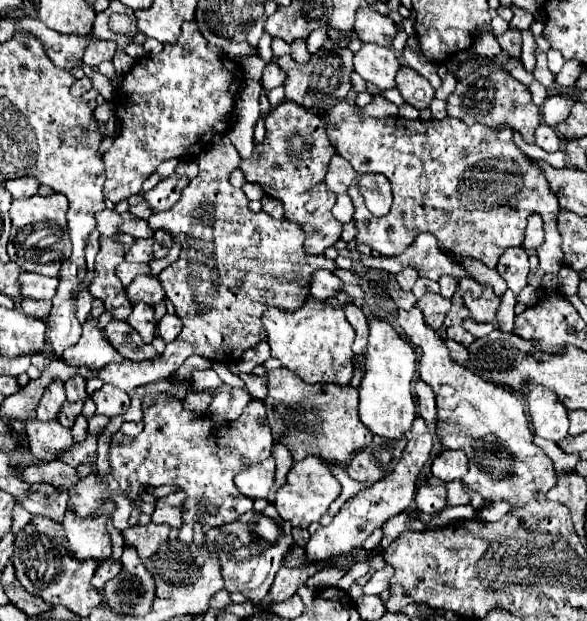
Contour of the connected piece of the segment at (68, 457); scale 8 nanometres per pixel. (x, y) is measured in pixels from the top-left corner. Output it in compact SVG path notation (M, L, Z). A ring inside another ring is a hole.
M87 430L87 438L83 444L73 444L73 448L69 448L69 452L61 452L61 456L57 456L57 460L69 464L69 466L77 466L77 464L84 464L87 467L91 468L89 463L89 454L97 450L97 438L93 434L89 434Z

